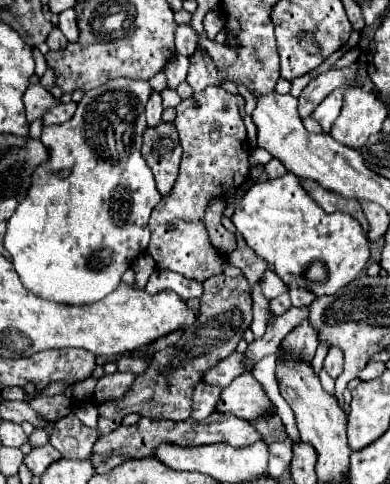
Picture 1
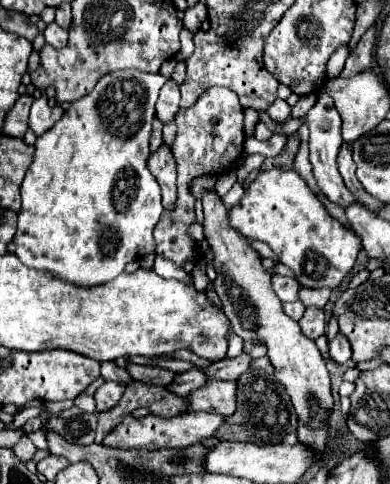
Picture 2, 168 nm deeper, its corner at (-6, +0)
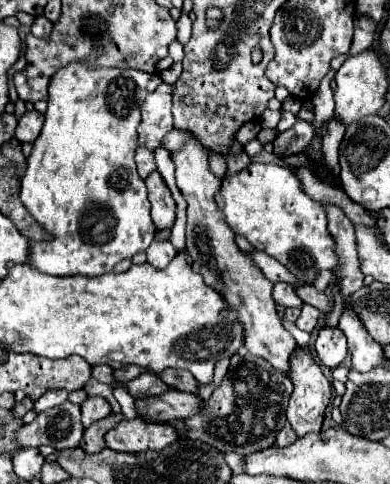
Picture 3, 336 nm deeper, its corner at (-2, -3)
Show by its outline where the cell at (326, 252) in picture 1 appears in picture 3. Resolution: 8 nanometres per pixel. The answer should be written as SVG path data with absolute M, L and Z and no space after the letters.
M251 163L235 177L225 177L215 199L227 225L237 235L243 235L257 251L275 257L297 279L313 281L319 271L333 271L339 263L323 205L309 199L291 169L277 163Z

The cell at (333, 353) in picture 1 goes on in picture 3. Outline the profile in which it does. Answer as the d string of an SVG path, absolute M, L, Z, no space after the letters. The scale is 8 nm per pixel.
M323 327L315 341L315 349L323 365L337 367L347 355L347 337L339 327Z

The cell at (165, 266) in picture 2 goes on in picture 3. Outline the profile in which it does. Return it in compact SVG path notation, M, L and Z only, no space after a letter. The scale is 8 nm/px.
M69 63L51 77L45 125L33 143L19 193L31 217L53 237L51 241L29 241L27 263L31 267L49 275L99 277L111 273L119 261L131 259L139 251L147 251L147 263L157 267L167 267L177 255L169 241L153 241L155 225L151 223L147 187L139 179L135 165L141 103L159 83L161 77L157 73L143 73L139 69L89 69L79 63Z

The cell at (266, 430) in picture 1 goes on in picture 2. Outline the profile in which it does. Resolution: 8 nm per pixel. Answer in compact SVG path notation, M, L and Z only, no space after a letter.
M263 358L251 360L249 368L237 378L237 410L225 418L225 424L215 430L215 438L221 442L249 442L249 444L279 444L283 438L297 428L295 408L285 388L275 380L271 362Z

